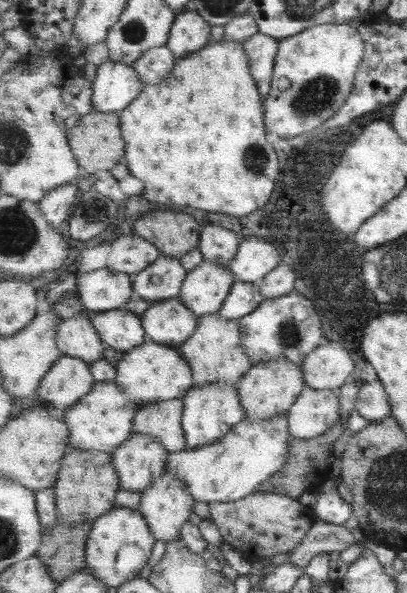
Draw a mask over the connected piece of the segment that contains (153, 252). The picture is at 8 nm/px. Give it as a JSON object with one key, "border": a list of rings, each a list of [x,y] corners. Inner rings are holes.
{"border":[[[125,233],[112,244],[110,258],[106,259],[106,268],[112,272],[134,276],[154,263],[161,254],[161,250],[152,241],[138,234],[126,236]]]}

